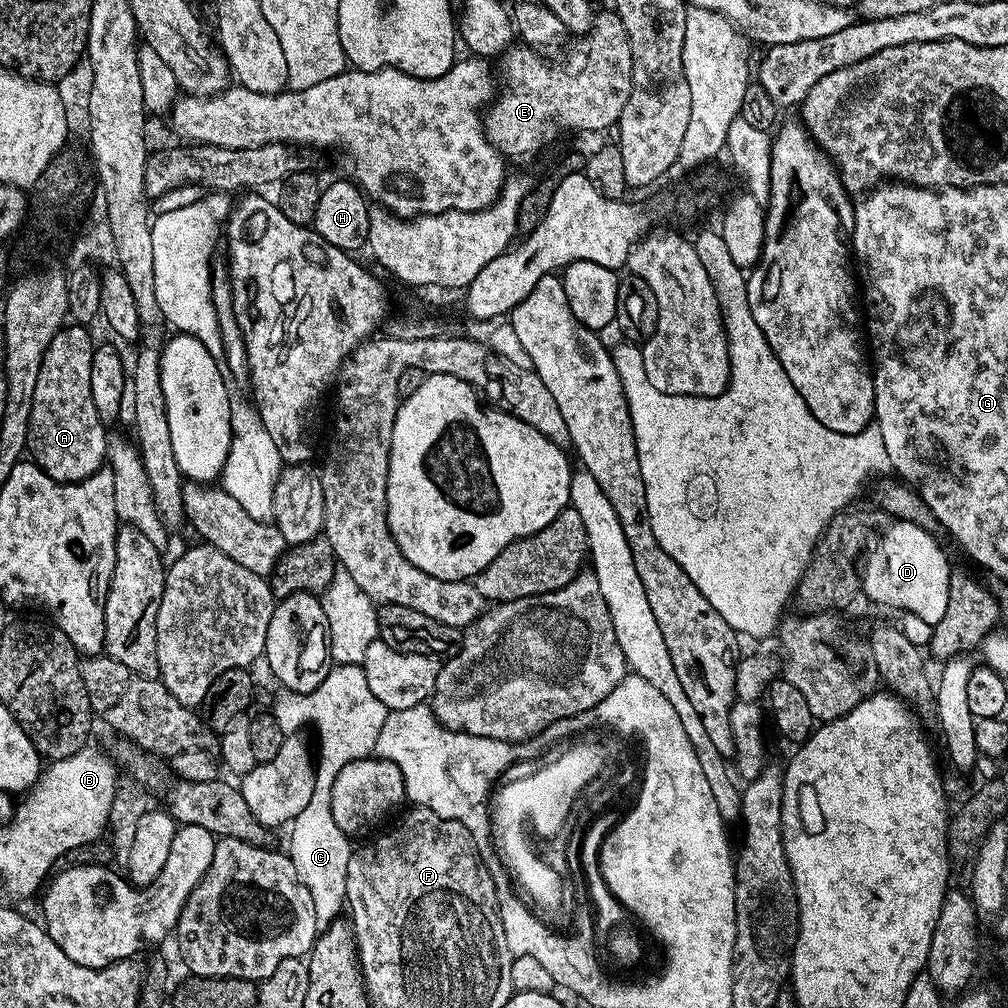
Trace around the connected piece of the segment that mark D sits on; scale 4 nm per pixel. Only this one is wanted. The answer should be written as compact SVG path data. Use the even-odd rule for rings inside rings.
M897 520L889 523L879 537L880 549L876 557L868 564L868 569L862 572L862 592L865 597L869 596L876 604L885 604L888 608L901 608L912 616L917 616L925 626L937 624L946 614L946 602L948 601L948 574L950 563L948 556L940 549L937 537L925 528L918 527L905 520Z

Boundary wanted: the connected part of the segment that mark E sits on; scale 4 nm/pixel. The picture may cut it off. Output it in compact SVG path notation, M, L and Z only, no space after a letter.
M614 10L597 14L588 37L573 50L564 72L551 68L541 53L527 46L509 48L498 63L502 91L487 105L482 119L486 138L505 158L538 151L555 138L559 128L568 132L615 129L626 98L630 98L634 58L626 26Z

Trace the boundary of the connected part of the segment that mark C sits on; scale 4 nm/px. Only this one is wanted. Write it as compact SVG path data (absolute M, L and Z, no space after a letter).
M336 674L328 675L321 684L314 689L313 692L289 692L281 691L275 697L274 713L279 726L286 734L296 734L301 731L303 724L320 724L327 718L328 712L332 712L337 708L338 711L344 712L344 716L348 721L345 722L344 728L340 728L337 732L328 732L320 740L320 752L318 748L318 759L316 760L316 781L314 782L314 794L310 798L310 802L306 802L306 810L302 810L302 814L298 814L290 825L292 837L288 840L288 848L286 847L286 855L294 862L294 870L298 870L298 878L302 878L302 882L306 886L306 890L310 890L310 898L314 898L314 918L317 925L327 926L334 920L341 919L344 908L344 899L349 897L346 890L346 866L352 857L353 841L342 830L338 830L338 822L334 822L334 810L332 809L332 791L334 790L334 778L338 778L338 770L342 770L342 766L346 766L355 760L363 760L371 757L376 750L378 742L378 730L382 730L382 722L386 722L390 709L382 702L378 702L378 698L374 698L374 694L370 694L370 686L363 682L357 683L356 692L348 692L344 696L344 700L340 700L335 704L332 701L332 695L336 692L340 680Z

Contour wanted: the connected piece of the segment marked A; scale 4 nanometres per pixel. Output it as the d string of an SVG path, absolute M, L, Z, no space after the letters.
M72 322L52 339L42 358L42 370L38 370L38 386L34 386L30 406L27 451L47 476L63 484L93 476L105 467L108 454L106 421L94 406L94 394L90 394L94 340L88 337L88 331L87 327Z

